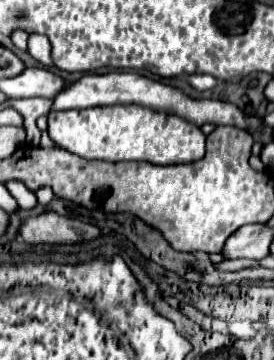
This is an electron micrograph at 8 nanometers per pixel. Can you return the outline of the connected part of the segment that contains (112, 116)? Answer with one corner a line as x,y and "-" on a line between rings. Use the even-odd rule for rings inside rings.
94,106
84,110
64,110
48,114
48,136
52,142
86,160
144,160
152,164
184,164
204,158
202,130
180,116
152,112
140,106

